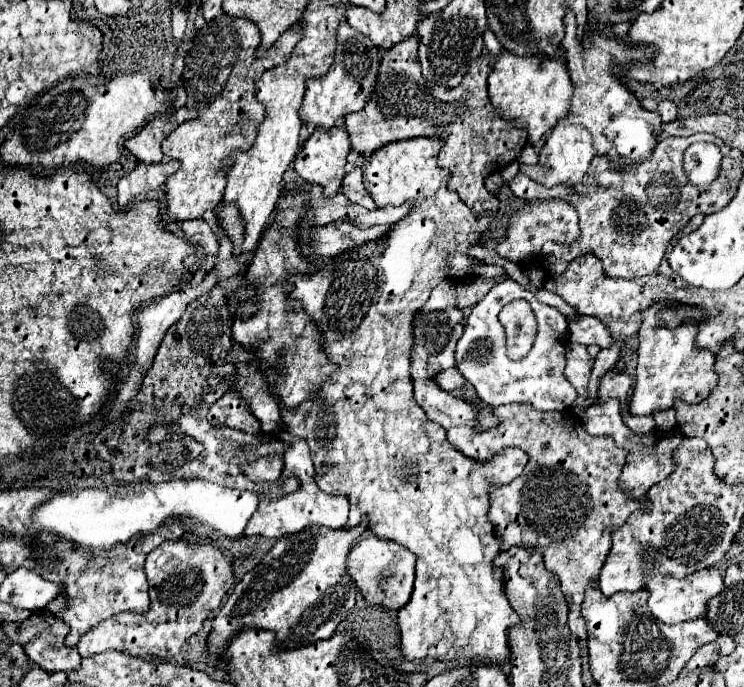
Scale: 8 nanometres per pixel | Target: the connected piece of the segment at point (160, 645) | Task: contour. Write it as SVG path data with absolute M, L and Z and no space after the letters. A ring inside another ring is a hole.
M186 539L164 541L146 557L146 575L150 585L150 607L146 613L124 611L106 621L96 629L90 629L78 643L82 657L116 649L134 657L156 655L170 659L182 645L202 627L204 619L214 611L222 597L234 585L234 573L230 561L214 545L196 545Z

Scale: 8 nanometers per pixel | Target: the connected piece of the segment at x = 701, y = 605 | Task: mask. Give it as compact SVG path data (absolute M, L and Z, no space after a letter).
M650 549L646 551L646 577L648 577L648 583L646 583L646 589L650 593L648 597L648 607L650 611L654 613L654 617L658 617L662 623L682 623L682 621L688 621L688 619L696 619L696 617L706 617L706 603L708 599L712 599L714 595L718 595L722 591L722 573L712 567L712 569L702 569L698 573L692 573L684 579L674 579L674 577L662 577L658 573L652 571L654 567L654 561L656 559L656 553L652 553Z

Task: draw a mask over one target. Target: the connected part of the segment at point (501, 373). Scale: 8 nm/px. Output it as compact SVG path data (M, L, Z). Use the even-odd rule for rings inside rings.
M506 279L492 287L488 295L478 301L466 317L464 335L458 339L456 347L456 367L474 385L478 397L488 405L496 407L506 403L530 403L540 411L566 411L576 401L576 389L564 377L564 353L568 345L566 327L568 321L558 309L540 303L532 291L520 287L512 279ZM514 299L526 299L532 309L538 311L538 337L534 343L534 353L530 353L522 361L508 359L504 327L498 321L500 309Z

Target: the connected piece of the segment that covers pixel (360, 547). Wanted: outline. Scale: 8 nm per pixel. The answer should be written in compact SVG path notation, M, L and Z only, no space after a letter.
M368 537L356 543L348 555L348 573L354 577L356 587L362 591L368 603L384 605L388 609L400 609L408 603L414 587L414 563L416 557L402 545L384 541L380 537Z

